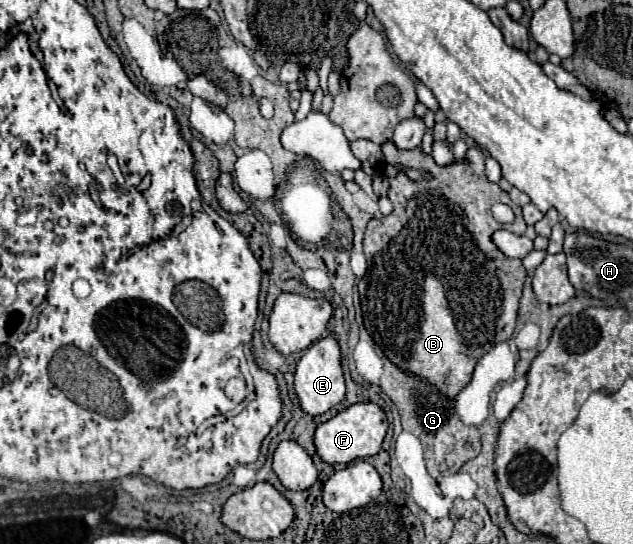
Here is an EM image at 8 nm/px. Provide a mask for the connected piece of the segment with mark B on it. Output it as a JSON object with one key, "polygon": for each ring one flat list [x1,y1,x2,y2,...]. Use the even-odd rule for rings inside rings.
{"polygon":[[386,140,382,144,382,154,384,154,384,164,400,164,404,168,416,168,420,172,426,172,430,174,430,180,426,178,420,178,420,180,410,180,402,170,396,172,394,178,390,178,390,188,388,188,388,198,390,202,394,204,394,212,390,216,384,216,380,220,372,218,368,222,368,228,366,228,366,234,364,234,364,254,368,258,368,272,366,276,360,280,358,284,358,292,360,292,360,304,362,304,362,316,364,316,364,324,366,324,366,330,370,332,370,336,374,338,374,342,384,350,384,354,396,362,402,370,408,370,408,372,414,372,414,374,420,374,420,378,432,382,442,394,446,396,456,396,472,378,472,372,474,372,474,366,476,362,498,342,504,342,512,336,514,332,514,326,516,326,516,314,518,314,518,302,520,302,520,296,522,296,522,286,524,286,524,280,526,280,526,270,522,266,522,262,518,258,508,258,504,256,498,246,492,242,492,234,496,230,502,230,502,228,508,228,512,232,524,232,526,230,526,222,522,218,522,208,518,204,514,204,508,196,508,192,504,192,498,184,490,184,486,180,486,174,484,174,484,154,480,148,468,148,466,152,466,160,468,164,464,162,452,162,448,166,438,166,430,154,422,152,422,148,414,148,414,150,400,150,392,140],[494,202,504,202,508,206,512,206,514,214,516,214,516,222,514,224,500,224,492,218,490,214,490,206]]}

